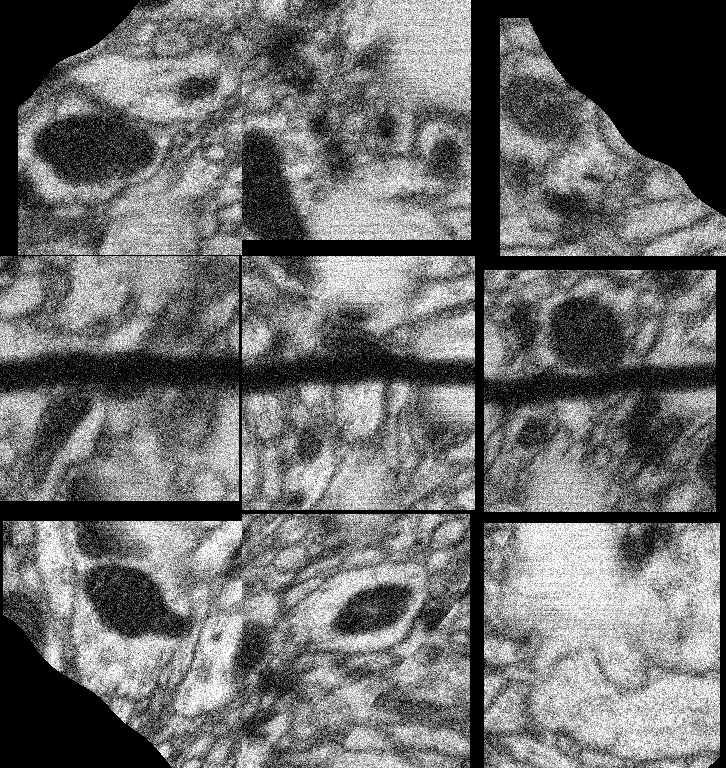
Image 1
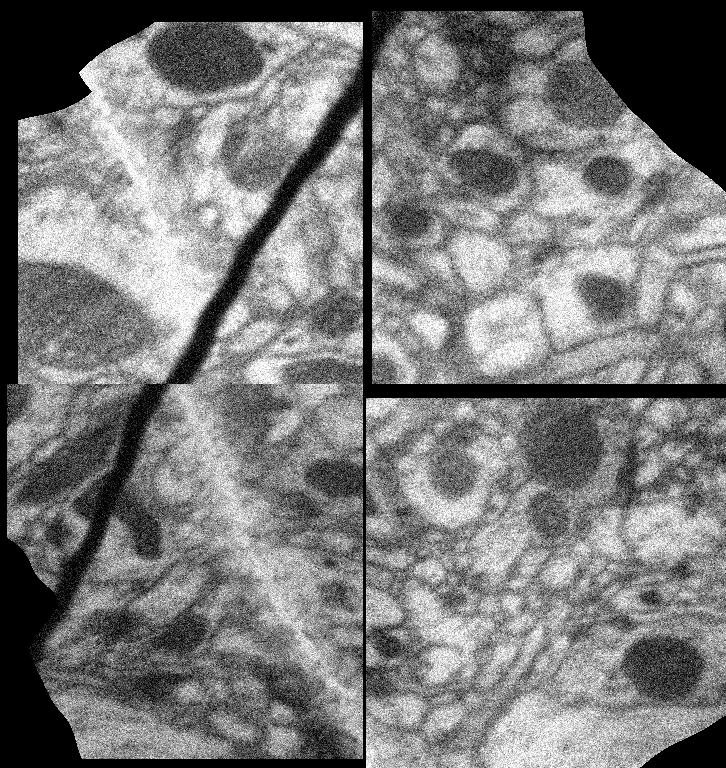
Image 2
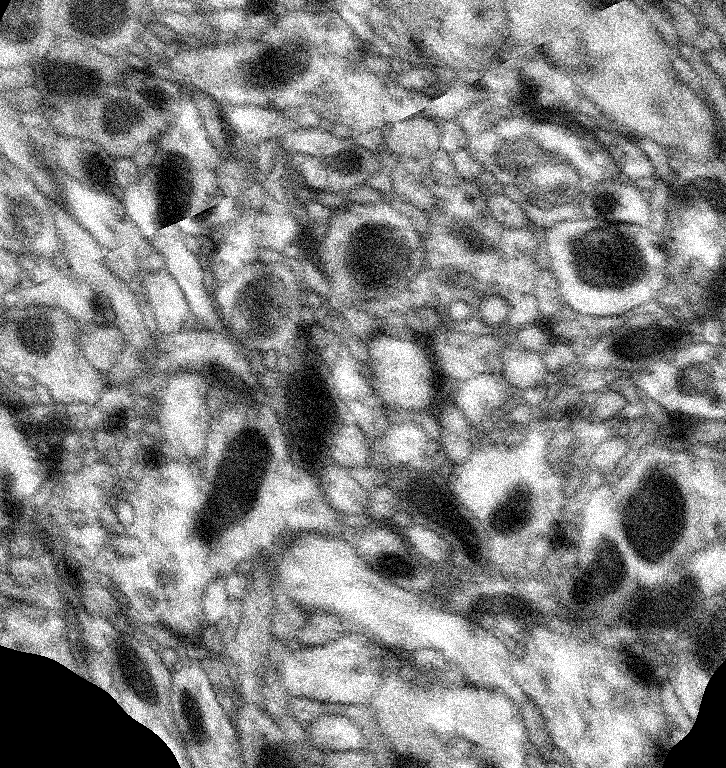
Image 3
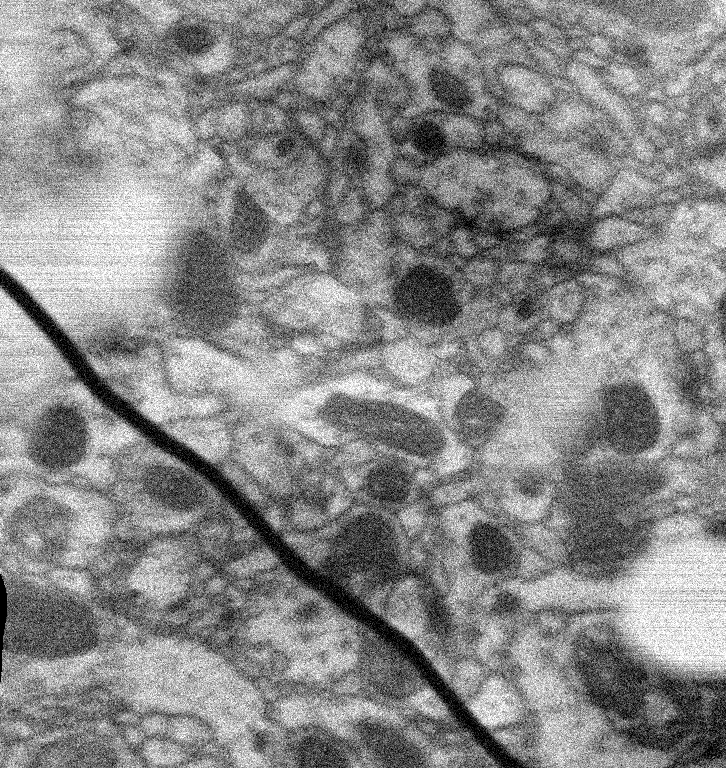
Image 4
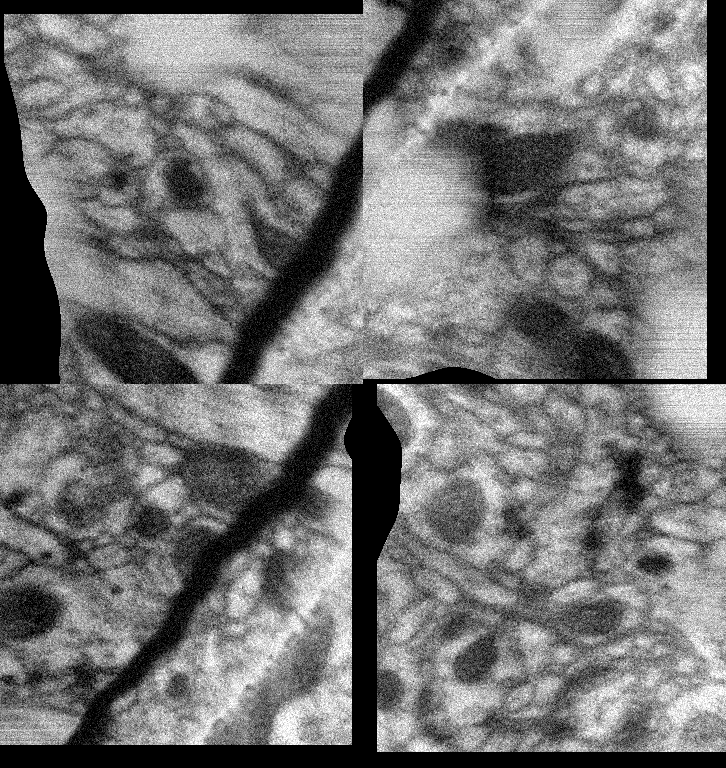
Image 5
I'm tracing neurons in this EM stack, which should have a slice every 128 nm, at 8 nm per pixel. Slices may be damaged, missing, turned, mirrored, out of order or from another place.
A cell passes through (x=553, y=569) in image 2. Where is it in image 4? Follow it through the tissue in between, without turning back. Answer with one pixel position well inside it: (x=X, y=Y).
(x=235, y=123)

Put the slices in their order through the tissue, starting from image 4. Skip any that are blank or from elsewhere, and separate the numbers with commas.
4, 2, 1, 3, 5

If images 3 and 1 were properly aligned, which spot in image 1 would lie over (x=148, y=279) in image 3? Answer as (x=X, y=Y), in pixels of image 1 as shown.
(x=564, y=250)

